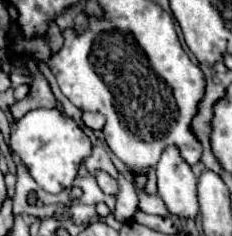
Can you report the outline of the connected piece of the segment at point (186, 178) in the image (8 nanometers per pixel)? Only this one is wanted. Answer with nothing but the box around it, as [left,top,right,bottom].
[157,145,199,217]

